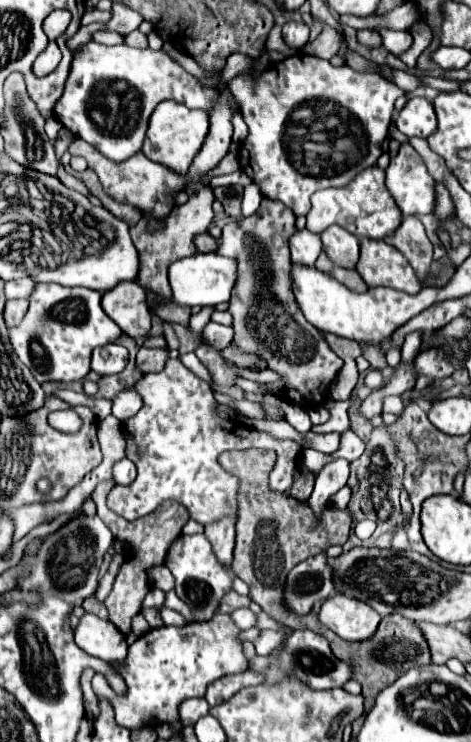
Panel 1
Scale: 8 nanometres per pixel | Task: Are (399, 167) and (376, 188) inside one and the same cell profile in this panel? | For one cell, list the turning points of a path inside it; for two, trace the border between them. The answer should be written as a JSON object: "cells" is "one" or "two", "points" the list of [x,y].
{"cells":"two","points":[[385,171],[387,189],[390,191],[390,194],[392,194],[392,196],[394,197],[394,200],[396,201],[398,208],[402,211],[403,217]]}

